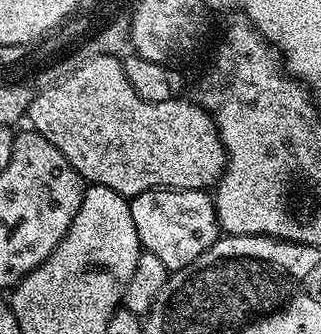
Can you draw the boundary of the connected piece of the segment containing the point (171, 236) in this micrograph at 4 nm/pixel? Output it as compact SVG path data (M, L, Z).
M150 189L130 198L133 211L133 227L137 227L137 239L146 252L157 255L168 271L183 269L193 263L214 241L221 236L219 220L215 214L215 198L205 189Z

